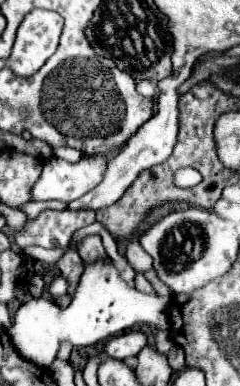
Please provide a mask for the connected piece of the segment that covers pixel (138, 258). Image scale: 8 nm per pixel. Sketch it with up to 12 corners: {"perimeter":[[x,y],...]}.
{"perimeter":[[138,239],[126,243],[126,259],[134,271],[152,269],[152,257]]}

